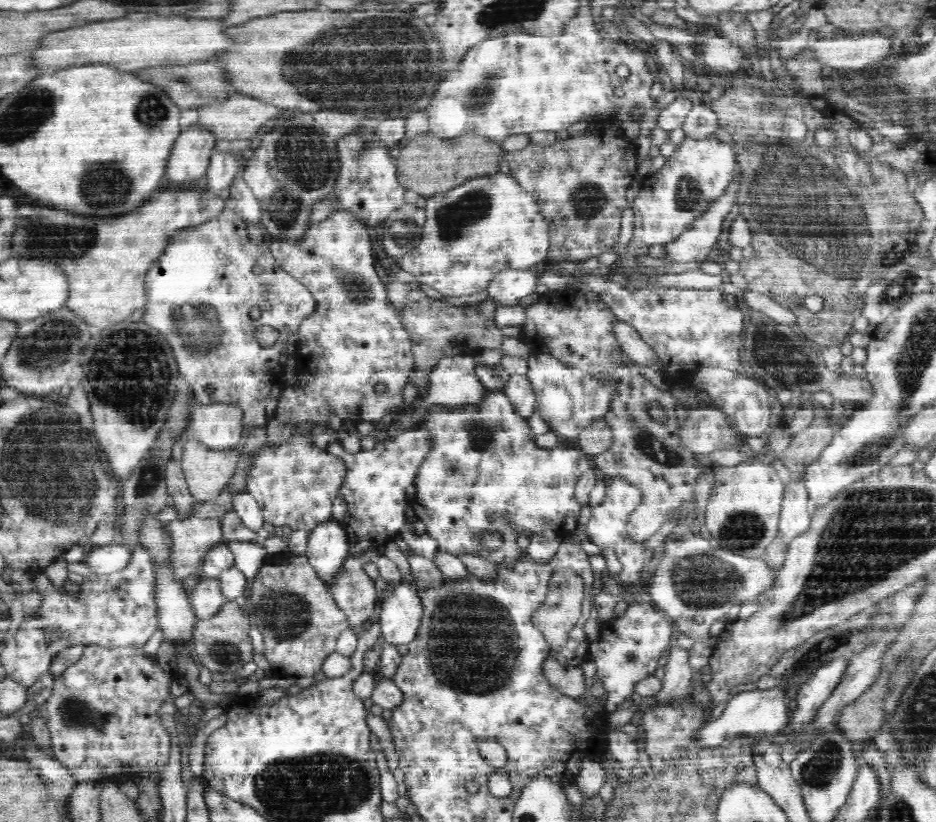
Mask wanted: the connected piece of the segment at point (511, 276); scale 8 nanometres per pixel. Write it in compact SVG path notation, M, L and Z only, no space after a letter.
M504 269L495 274L489 282L487 291L489 298L492 298L497 305L514 306L524 296L530 296L537 285L538 273L532 269Z

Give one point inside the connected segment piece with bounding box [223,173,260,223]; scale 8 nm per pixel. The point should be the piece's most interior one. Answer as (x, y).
(238, 197)

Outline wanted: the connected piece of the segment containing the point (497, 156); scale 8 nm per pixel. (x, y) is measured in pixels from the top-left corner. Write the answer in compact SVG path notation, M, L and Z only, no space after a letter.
M428 132L409 139L396 158L399 185L414 196L434 196L476 176L496 174L505 159L505 149L488 137L470 133L458 138L440 138Z

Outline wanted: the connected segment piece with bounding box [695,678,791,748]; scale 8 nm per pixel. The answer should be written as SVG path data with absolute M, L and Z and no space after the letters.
M782 678L779 680L778 686L774 686L770 690L748 690L732 695L723 713L713 721L704 722L699 728L695 742L702 748L714 748L718 747L725 737L783 738L790 718L790 711L786 707L785 700L785 692L790 685L787 680Z

